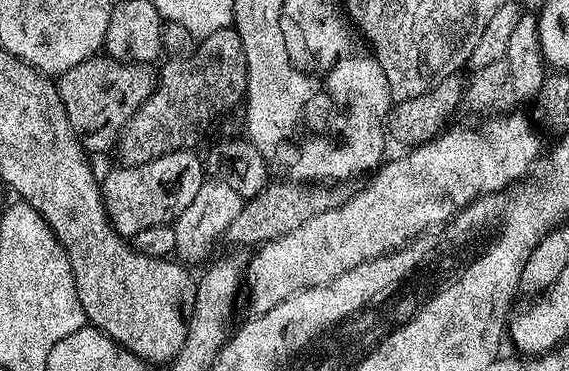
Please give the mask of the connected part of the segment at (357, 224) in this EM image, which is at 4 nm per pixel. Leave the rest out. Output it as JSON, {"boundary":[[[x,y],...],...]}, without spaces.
{"boundary":[[[512,112],[507,116],[496,116],[493,122],[485,124],[481,130],[471,130],[468,126],[456,126],[445,129],[432,141],[424,143],[404,152],[401,158],[385,161],[373,173],[368,186],[353,193],[347,202],[338,208],[330,208],[330,212],[322,212],[322,216],[314,216],[314,220],[306,220],[298,228],[286,232],[273,242],[265,242],[246,266],[246,284],[252,288],[253,315],[270,312],[282,300],[294,296],[303,290],[318,288],[330,284],[338,276],[350,272],[350,268],[358,268],[358,264],[366,264],[383,254],[390,254],[407,246],[414,238],[431,231],[448,221],[454,214],[459,214],[464,207],[476,201],[482,194],[493,194],[504,190],[511,182],[517,182],[532,169],[533,162],[540,157],[541,135],[534,129],[533,123],[520,112]]]}

